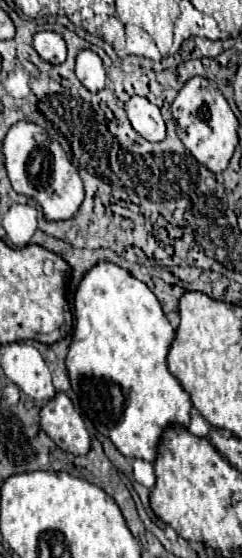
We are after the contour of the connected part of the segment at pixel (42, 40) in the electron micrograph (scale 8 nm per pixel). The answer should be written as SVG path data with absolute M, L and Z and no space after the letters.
M37 32L33 46L43 60L47 60L51 64L65 62L67 46L65 46L65 40L61 38L61 34L57 34L57 32Z

